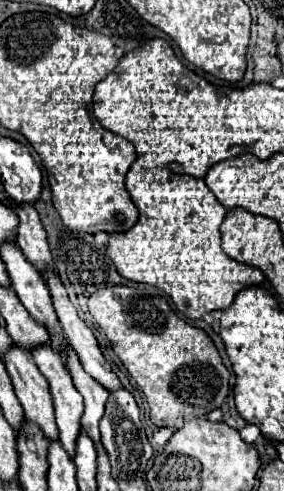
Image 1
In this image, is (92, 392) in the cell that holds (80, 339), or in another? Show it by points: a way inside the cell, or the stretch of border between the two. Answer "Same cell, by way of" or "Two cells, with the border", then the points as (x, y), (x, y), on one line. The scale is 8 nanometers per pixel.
Two cells, with the border (66, 339), (79, 355), (85, 372), (90, 374), (108, 391)

